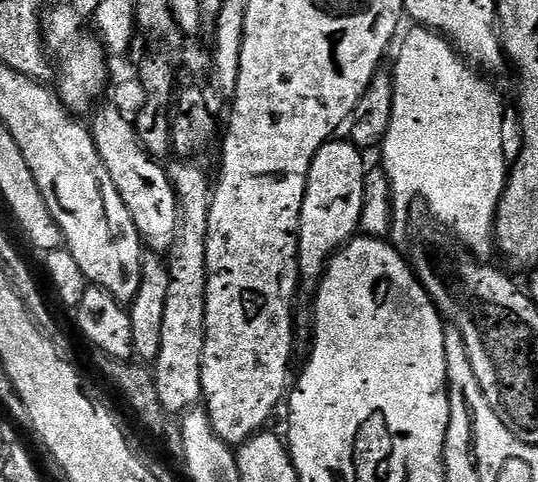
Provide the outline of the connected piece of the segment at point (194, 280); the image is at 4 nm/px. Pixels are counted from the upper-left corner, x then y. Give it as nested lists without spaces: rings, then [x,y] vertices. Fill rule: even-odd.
[[[197,162],[168,163],[167,173],[177,193],[177,203],[181,206],[181,225],[177,227],[177,238],[173,241],[173,249],[168,251],[167,265],[169,283],[167,284],[167,304],[163,307],[163,344],[159,344],[159,352],[152,367],[155,388],[159,388],[159,400],[163,400],[163,408],[177,416],[186,410],[194,409],[202,401],[203,395],[203,348],[205,347],[205,309],[207,308],[207,224],[209,223],[209,203],[211,201],[211,178]]]

